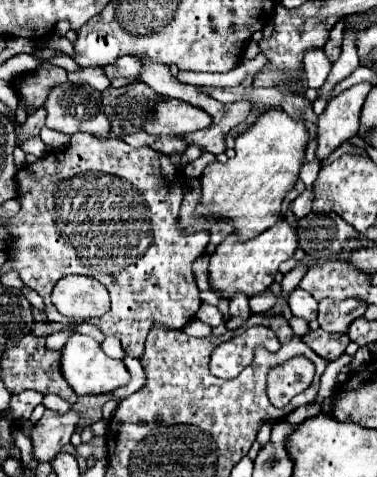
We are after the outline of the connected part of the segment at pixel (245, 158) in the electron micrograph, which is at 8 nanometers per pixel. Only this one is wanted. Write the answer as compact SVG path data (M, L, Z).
M267 109L263 111L257 121L235 139L235 157L227 163L209 163L201 175L201 203L199 213L201 215L219 215L221 219L231 219L235 223L235 233L245 241L249 237L255 237L263 233L265 229L273 227L281 213L281 203L285 195L295 187L299 181L299 171L305 163L305 145L309 141L309 131L305 127L305 119L295 119L287 115L283 109Z

